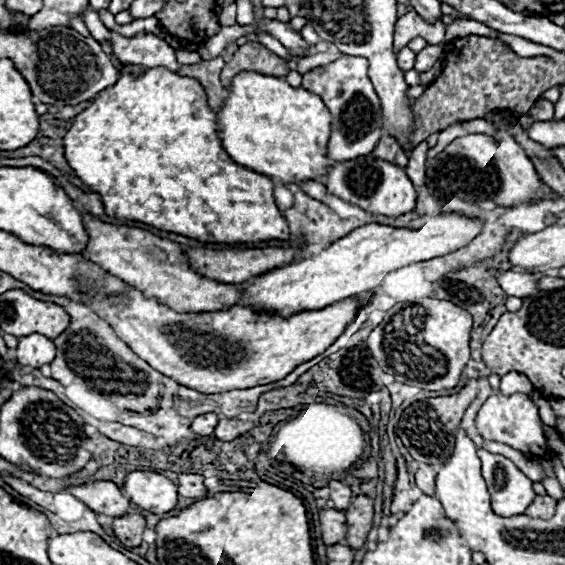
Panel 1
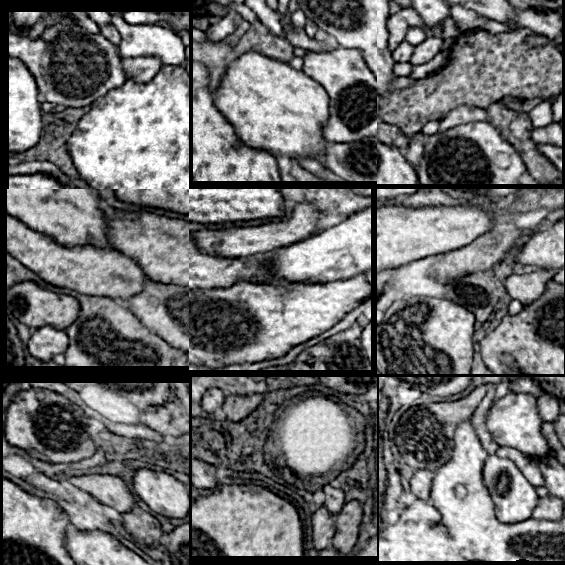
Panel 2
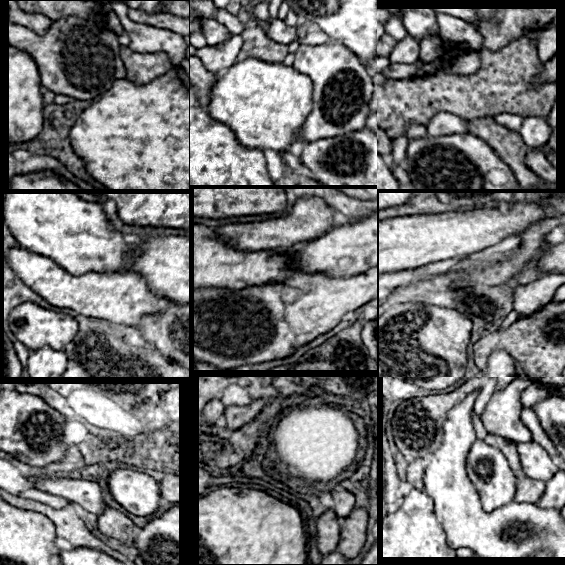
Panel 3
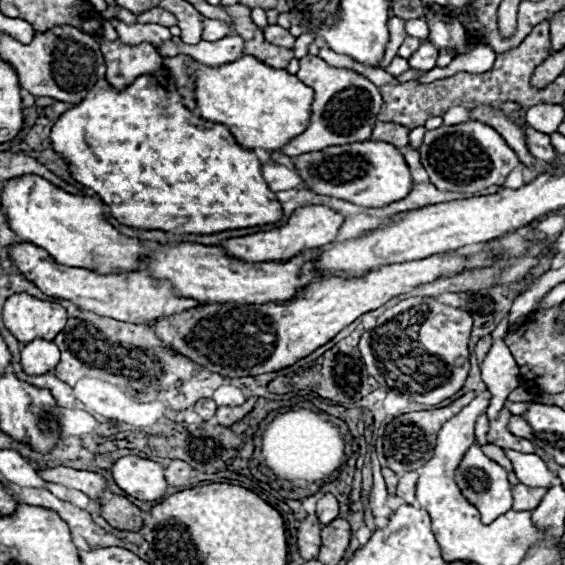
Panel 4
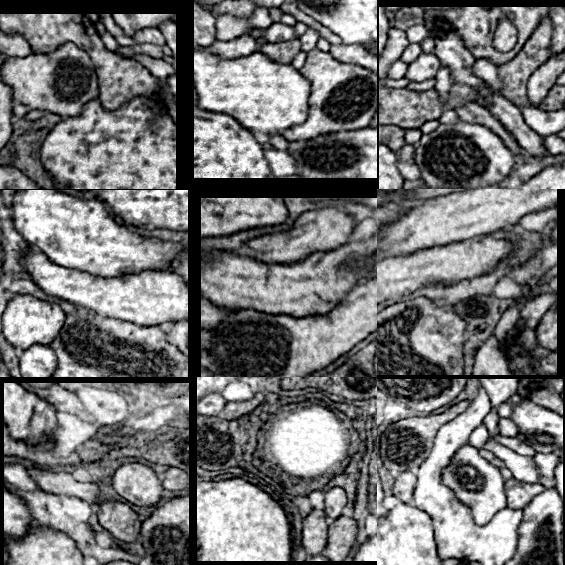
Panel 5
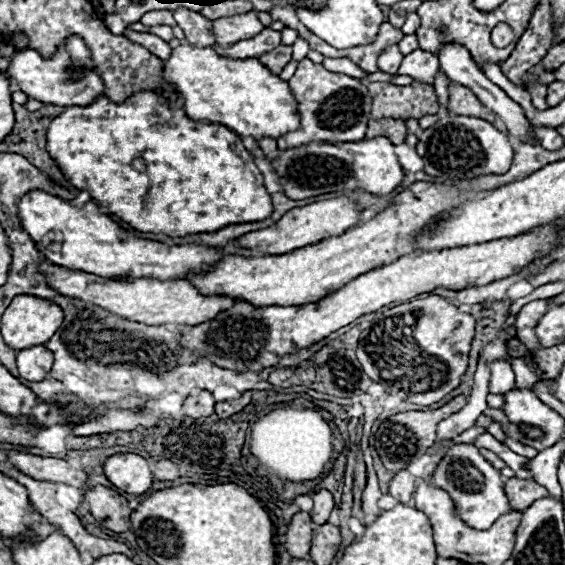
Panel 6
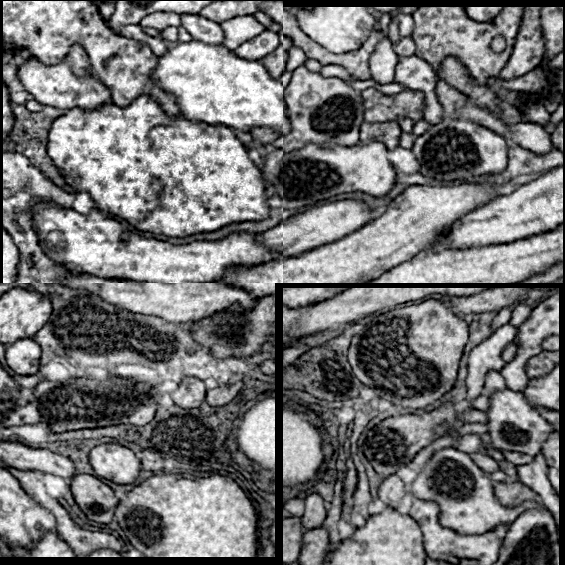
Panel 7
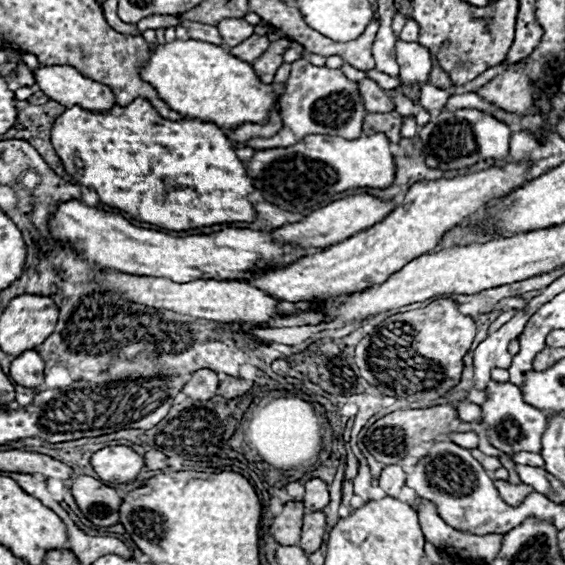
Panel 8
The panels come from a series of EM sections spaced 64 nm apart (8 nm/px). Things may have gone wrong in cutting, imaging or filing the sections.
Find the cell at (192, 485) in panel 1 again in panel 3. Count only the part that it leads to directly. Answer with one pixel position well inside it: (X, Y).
(173, 488)

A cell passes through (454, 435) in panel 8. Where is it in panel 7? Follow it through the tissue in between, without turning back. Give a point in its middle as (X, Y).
(471, 444)

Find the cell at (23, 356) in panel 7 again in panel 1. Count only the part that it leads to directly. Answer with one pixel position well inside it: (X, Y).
(36, 351)

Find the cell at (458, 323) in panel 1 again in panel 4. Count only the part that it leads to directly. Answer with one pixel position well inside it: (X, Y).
(446, 333)

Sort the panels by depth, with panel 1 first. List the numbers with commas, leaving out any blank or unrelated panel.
1, 2, 3, 4, 5, 6, 7, 8

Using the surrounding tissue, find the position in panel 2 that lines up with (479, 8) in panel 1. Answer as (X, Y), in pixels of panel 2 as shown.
(484, 1)

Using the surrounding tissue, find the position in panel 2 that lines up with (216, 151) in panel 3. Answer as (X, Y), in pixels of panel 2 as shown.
(217, 145)

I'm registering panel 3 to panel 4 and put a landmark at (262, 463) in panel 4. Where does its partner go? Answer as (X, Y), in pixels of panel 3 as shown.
(273, 462)

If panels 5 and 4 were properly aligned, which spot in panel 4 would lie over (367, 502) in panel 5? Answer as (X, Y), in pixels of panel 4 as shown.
(356, 507)

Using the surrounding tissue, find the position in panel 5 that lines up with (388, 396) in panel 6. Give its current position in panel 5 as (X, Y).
(389, 402)

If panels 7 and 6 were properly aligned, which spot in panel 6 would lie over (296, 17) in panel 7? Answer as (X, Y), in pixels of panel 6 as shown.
(299, 11)

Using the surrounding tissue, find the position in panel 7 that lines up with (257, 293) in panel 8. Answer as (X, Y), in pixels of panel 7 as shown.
(246, 289)

